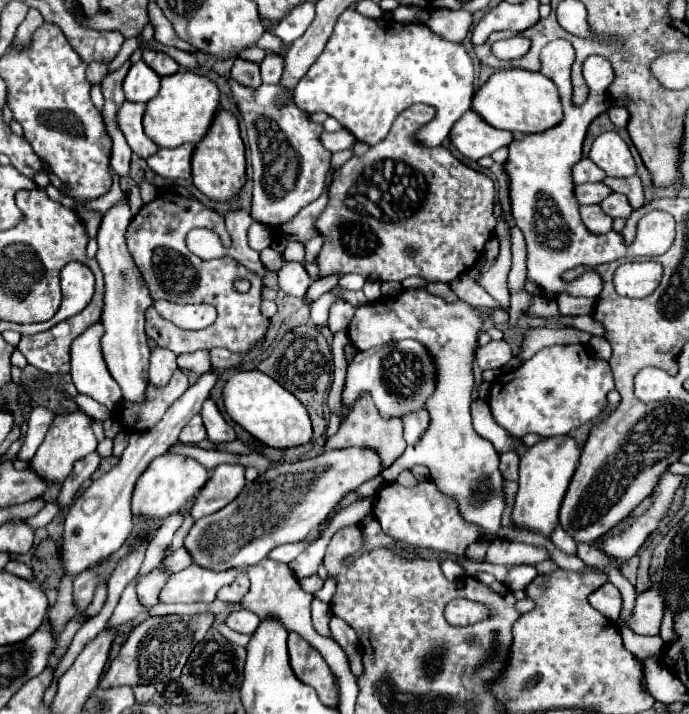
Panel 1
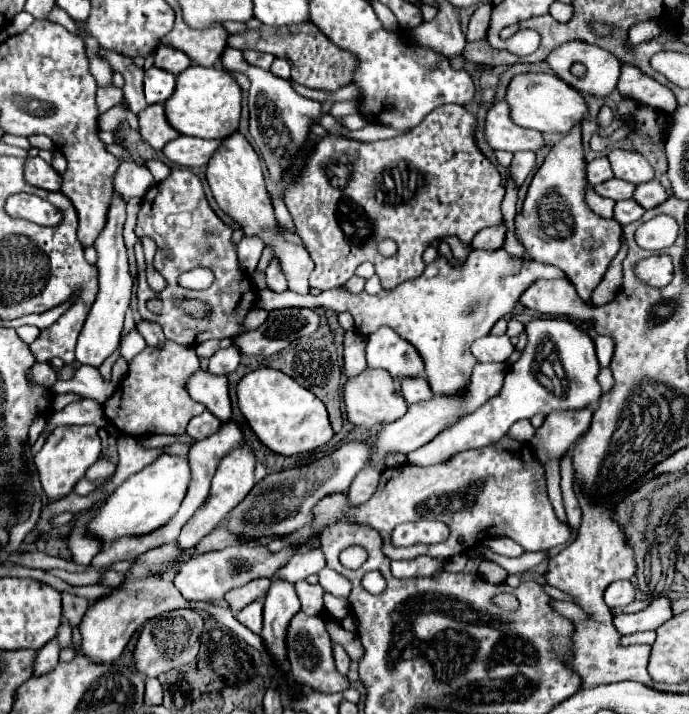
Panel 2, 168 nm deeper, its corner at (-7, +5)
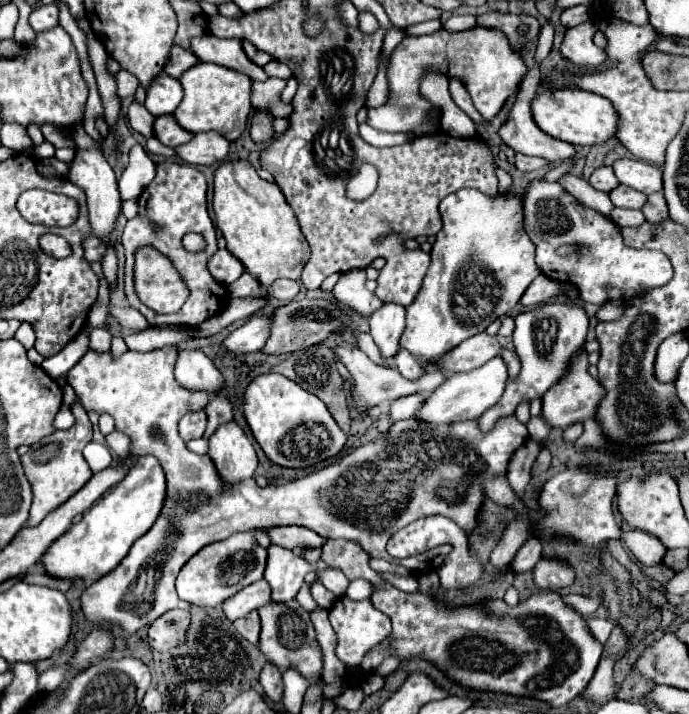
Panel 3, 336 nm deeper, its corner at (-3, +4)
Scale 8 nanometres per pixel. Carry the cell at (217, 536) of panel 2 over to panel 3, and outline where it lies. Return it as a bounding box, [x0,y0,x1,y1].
[268,527,324,553]

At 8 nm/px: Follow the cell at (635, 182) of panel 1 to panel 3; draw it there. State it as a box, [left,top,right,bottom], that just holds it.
[642,191,668,223]

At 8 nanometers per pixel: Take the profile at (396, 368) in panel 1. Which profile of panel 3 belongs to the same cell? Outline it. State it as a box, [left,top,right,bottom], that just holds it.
[370,303,406,359]

